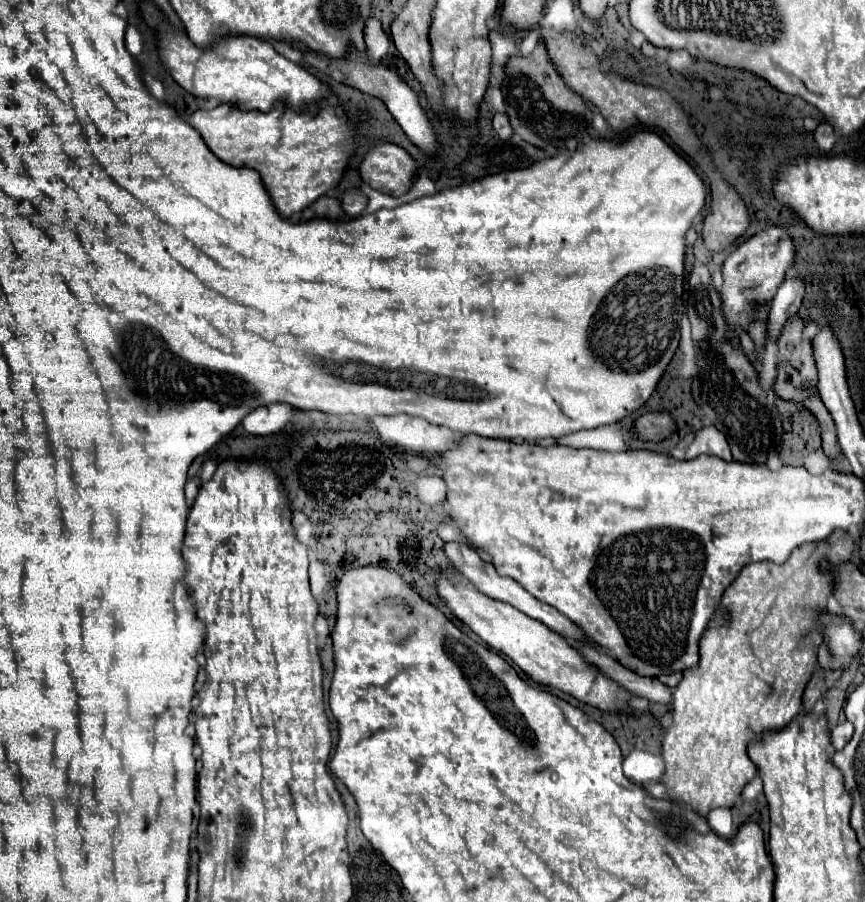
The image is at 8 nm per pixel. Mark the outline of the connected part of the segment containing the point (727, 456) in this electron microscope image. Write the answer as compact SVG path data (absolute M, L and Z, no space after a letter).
M706 426L696 432L694 442L686 448L686 458L696 458L700 454L710 454L710 456L720 456L722 460L732 460L730 446L726 442L726 436L718 432L714 426Z

